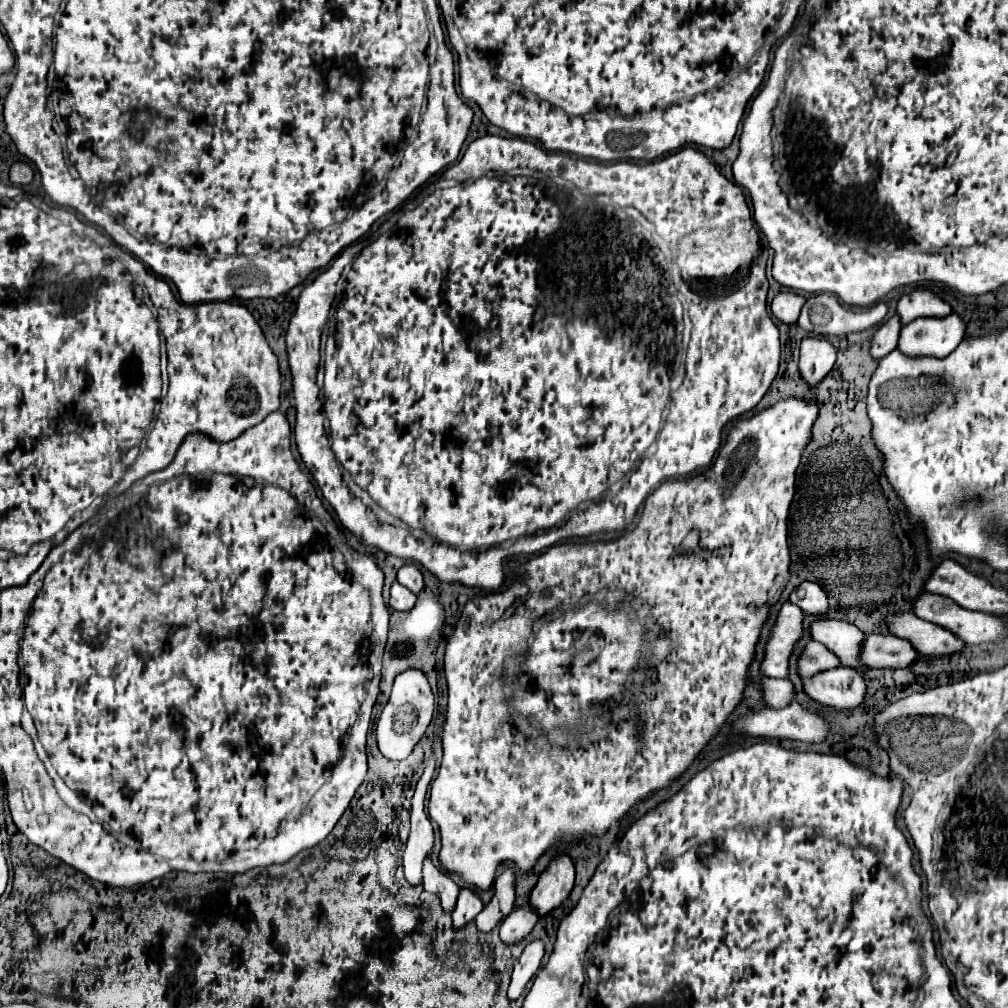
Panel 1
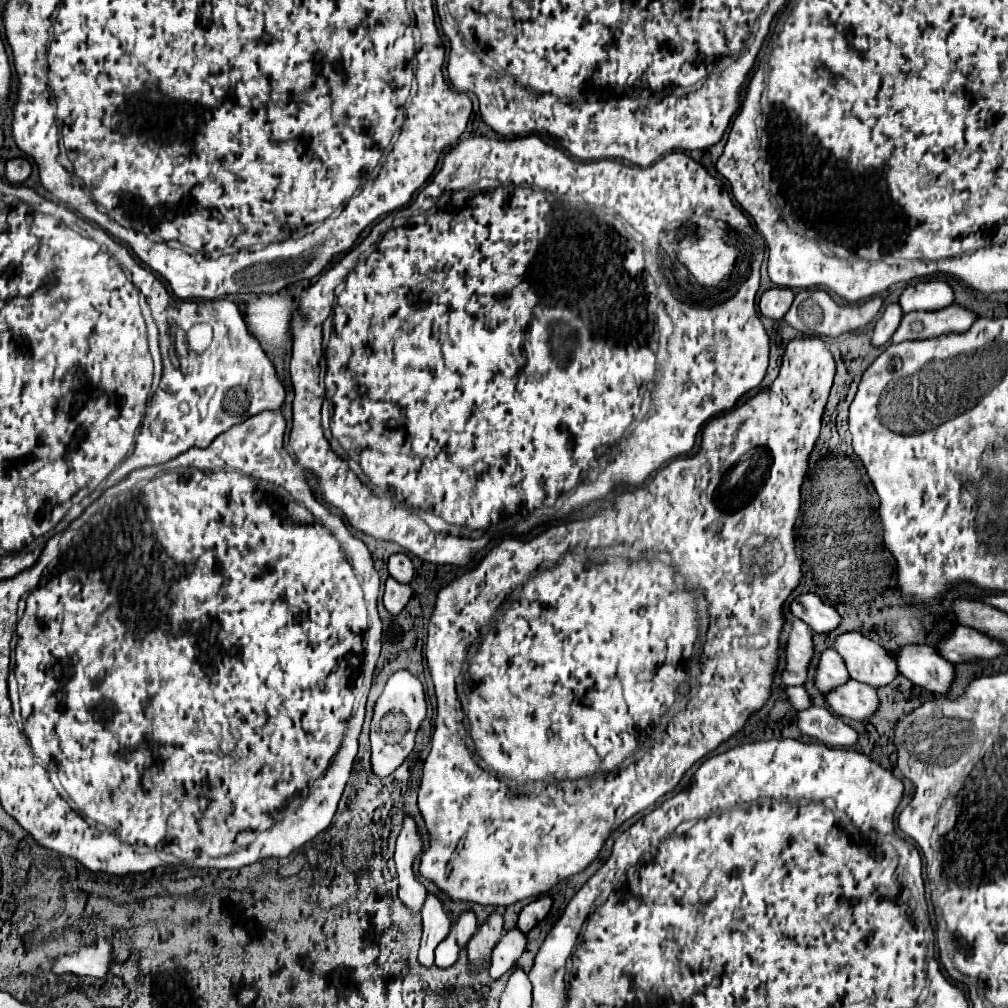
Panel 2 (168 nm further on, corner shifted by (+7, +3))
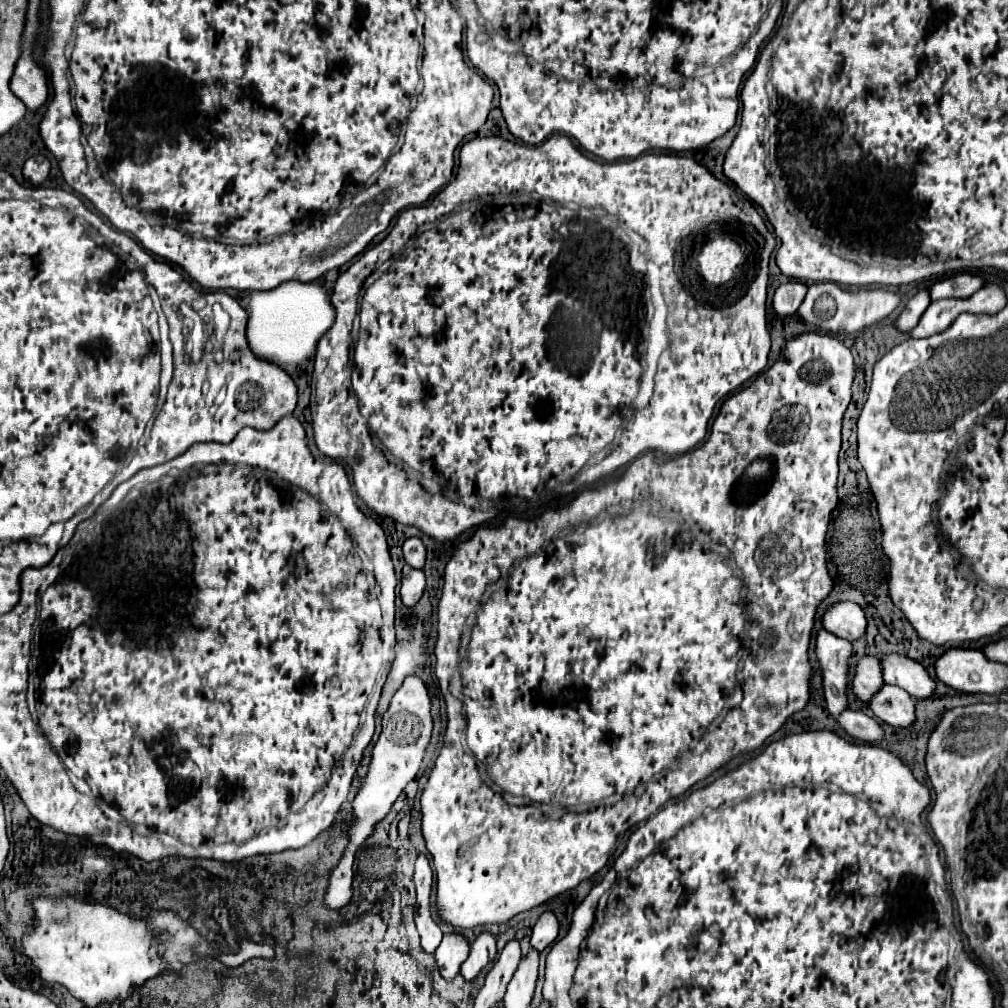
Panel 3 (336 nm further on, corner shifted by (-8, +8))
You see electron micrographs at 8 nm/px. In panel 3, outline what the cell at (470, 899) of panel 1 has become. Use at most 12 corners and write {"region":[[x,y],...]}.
{"region":[[478,935],[460,971],[472,983],[496,959],[496,937]]}

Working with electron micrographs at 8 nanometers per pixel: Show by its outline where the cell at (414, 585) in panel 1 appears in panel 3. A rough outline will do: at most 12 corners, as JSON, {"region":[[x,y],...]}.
{"region":[[418,537],[402,545],[404,559],[414,569],[422,569],[426,547]]}

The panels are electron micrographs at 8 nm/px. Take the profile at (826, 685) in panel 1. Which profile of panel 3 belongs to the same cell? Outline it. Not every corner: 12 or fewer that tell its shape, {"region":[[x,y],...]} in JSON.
{"region":[[884,685],[868,707],[892,727],[916,721],[916,703],[904,689]]}

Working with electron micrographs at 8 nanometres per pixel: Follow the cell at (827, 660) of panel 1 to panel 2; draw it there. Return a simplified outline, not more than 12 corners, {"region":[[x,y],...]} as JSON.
{"region":[[833,648],[823,650],[815,668],[815,688],[827,692],[849,674]]}

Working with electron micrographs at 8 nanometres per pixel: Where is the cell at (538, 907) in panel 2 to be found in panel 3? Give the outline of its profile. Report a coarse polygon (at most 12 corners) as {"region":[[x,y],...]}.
{"region":[[544,913],[534,925],[530,945],[544,951],[558,937],[558,921]]}

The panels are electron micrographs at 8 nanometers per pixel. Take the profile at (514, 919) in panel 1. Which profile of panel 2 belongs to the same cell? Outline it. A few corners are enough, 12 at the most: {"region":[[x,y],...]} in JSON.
{"region":[[505,930],[491,952],[491,978],[517,964],[527,936]]}

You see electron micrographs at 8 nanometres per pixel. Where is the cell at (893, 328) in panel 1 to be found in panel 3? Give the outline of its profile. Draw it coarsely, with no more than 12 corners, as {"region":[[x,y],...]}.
{"region":[[928,289],[908,301],[900,313],[896,327],[912,331],[922,313],[928,309]]}

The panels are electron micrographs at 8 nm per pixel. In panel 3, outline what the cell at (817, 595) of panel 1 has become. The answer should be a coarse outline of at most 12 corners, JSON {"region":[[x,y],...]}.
{"region":[[836,603],[824,615],[824,629],[846,641],[866,633],[856,603]]}

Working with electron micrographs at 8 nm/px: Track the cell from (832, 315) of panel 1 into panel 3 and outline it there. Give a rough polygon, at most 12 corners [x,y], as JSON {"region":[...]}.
{"region":[[814,283],[798,315],[830,333],[888,317],[900,295]]}

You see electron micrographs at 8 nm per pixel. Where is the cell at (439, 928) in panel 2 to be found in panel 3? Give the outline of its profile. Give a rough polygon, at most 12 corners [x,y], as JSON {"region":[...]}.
{"region":[[444,935],[436,949],[440,975],[452,981],[468,959],[462,935]]}

